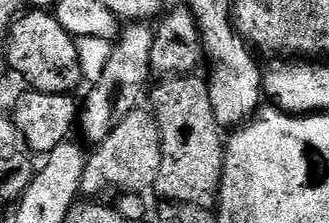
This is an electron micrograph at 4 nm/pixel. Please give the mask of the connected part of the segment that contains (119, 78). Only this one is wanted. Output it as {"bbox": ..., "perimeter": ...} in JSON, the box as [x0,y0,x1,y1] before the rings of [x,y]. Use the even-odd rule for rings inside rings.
{"bbox":[78,21,156,144],"perimeter":[[[129,21],[120,31],[119,38],[112,42],[110,61],[106,63],[106,72],[102,72],[102,80],[91,87],[88,99],[82,102],[78,110],[78,130],[91,144],[99,144],[106,140],[110,132],[128,115],[137,109],[140,102],[145,101],[149,89],[151,60],[156,31],[147,21]],[[149,26],[149,27],[148,27]],[[148,86],[148,87],[147,87]],[[144,89],[145,94],[144,94]]]}

